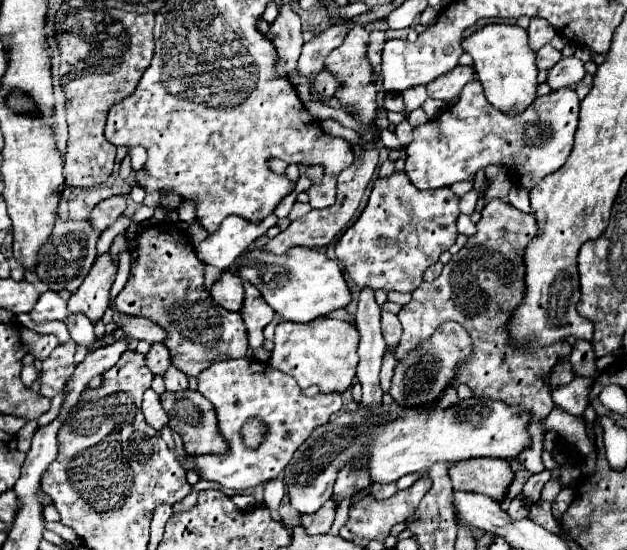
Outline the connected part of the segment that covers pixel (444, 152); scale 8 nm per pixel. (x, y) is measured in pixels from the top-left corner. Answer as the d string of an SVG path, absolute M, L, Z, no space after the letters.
M470 81L452 107L414 129L404 171L418 189L438 189L466 181L488 165L502 165L510 169L512 183L530 191L542 177L566 163L578 125L578 103L574 89L558 89L536 97L522 113L508 115L486 101L480 81Z

